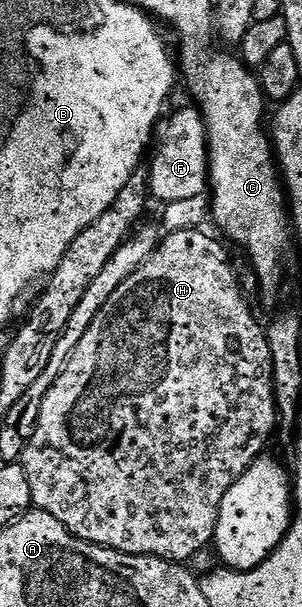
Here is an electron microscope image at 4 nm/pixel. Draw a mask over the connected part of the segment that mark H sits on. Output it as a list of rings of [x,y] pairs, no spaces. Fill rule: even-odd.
[[[182,228],[171,236],[163,235],[158,249],[111,294],[108,302],[104,302],[84,338],[80,338],[77,346],[70,351],[61,374],[40,406],[36,430],[20,461],[24,474],[28,474],[28,486],[32,486],[33,507],[39,512],[52,514],[56,522],[89,544],[99,544],[102,548],[111,548],[129,556],[158,556],[161,560],[175,562],[193,561],[194,556],[214,539],[224,494],[228,494],[230,487],[267,451],[266,443],[274,428],[276,432],[278,408],[274,402],[272,358],[266,333],[263,325],[258,325],[249,302],[242,297],[230,260],[222,249],[223,241],[218,240],[194,228]]]

